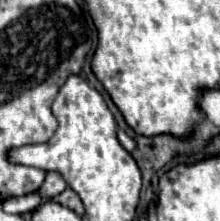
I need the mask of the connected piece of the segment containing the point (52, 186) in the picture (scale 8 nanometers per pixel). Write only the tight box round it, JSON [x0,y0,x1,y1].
[38,171,68,201]

